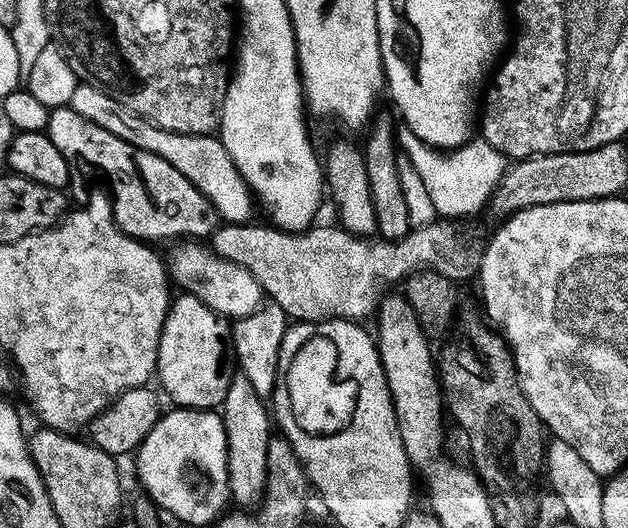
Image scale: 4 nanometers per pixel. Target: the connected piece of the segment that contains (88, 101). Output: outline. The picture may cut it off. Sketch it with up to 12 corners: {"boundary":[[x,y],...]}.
{"boundary":[[80,82],[78,116],[174,164],[225,223],[258,203],[219,137],[179,134]]}

